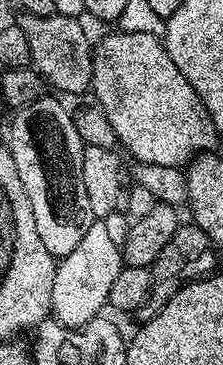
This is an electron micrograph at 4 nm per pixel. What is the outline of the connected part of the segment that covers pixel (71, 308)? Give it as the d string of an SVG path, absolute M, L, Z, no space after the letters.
M94 220L75 250L57 264L51 289L52 318L68 329L81 329L106 308L111 286L124 265L121 248L109 238L104 220Z

